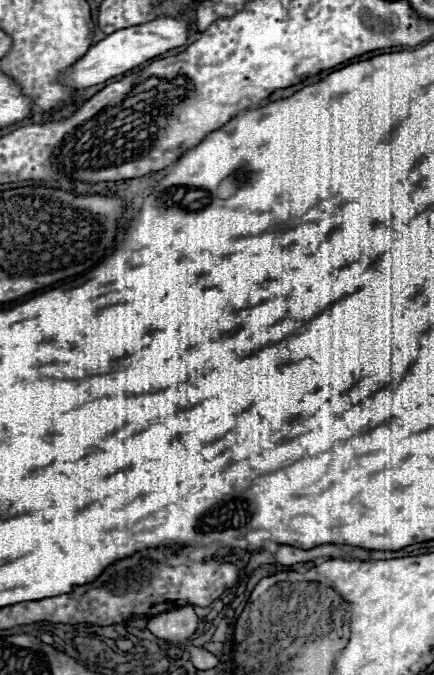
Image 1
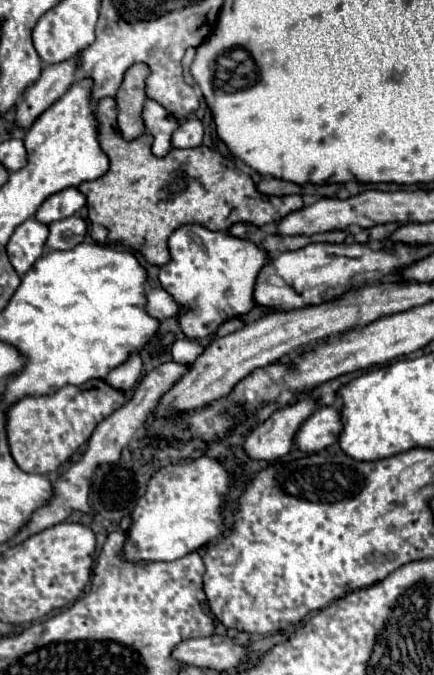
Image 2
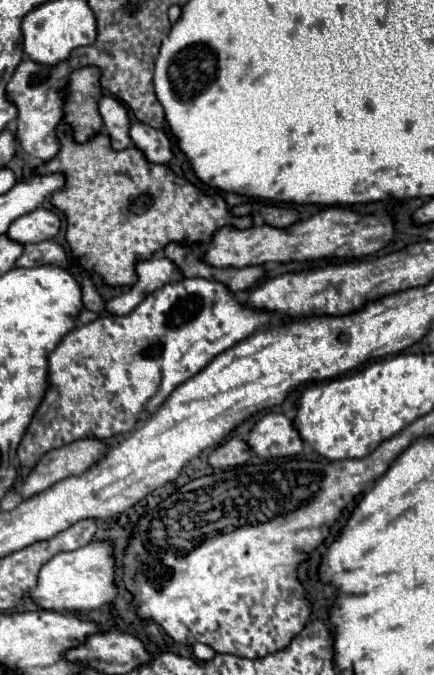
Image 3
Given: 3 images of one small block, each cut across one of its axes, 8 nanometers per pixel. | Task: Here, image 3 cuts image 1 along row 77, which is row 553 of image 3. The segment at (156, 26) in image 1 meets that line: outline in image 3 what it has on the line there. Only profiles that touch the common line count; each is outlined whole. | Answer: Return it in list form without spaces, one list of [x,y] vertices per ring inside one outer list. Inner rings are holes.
[[[92,540],[90,544],[74,550],[56,554],[44,564],[38,576],[38,586],[32,590],[32,598],[44,610],[72,610],[86,612],[112,602],[118,596],[116,586],[116,560],[112,540]]]

